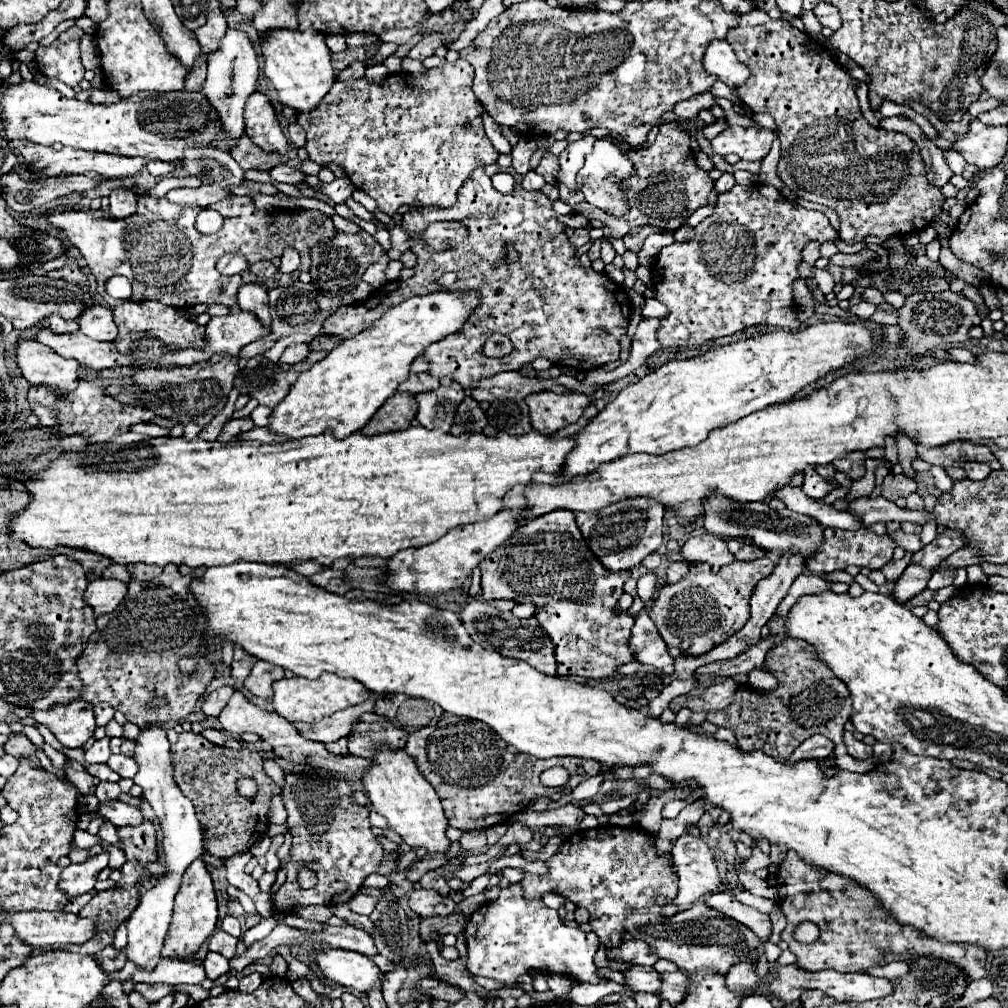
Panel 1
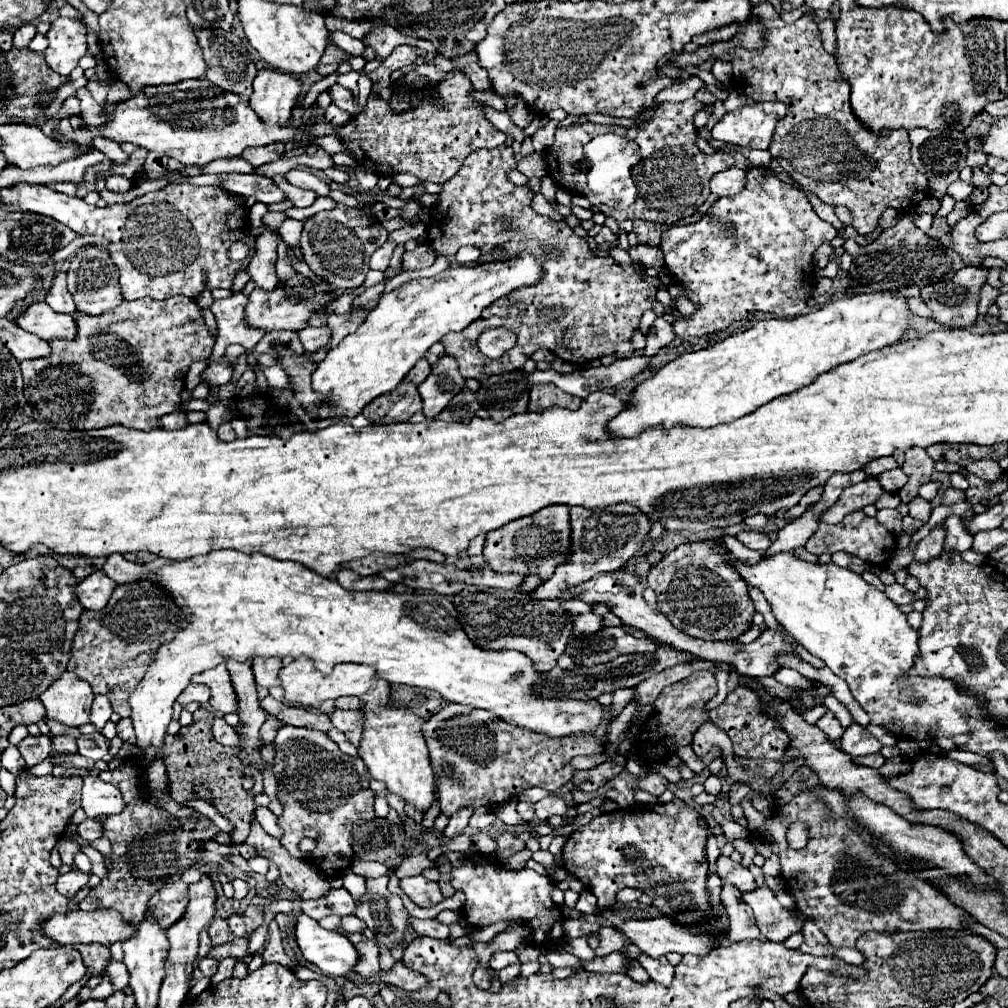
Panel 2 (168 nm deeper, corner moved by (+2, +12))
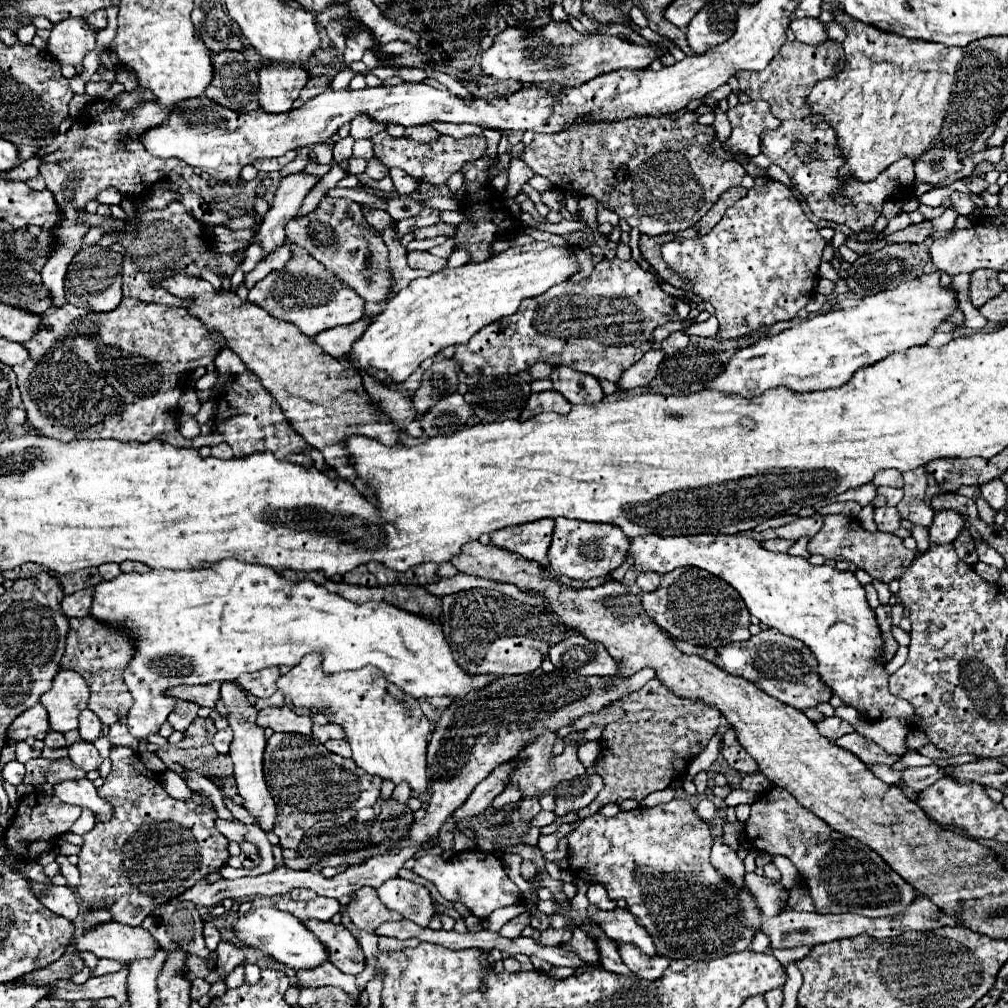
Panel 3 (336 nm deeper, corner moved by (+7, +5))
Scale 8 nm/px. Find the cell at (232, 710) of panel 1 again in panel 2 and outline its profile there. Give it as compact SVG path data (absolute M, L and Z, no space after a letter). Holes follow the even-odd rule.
M218 664L216 668L210 668L202 674L192 676L192 682L202 682L208 684L212 690L210 696L210 706L222 714L232 714L236 712L236 694L232 688L232 680L228 676L226 664Z

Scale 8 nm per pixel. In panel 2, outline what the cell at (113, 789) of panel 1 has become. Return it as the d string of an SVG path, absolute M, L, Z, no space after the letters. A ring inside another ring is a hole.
M126 762L122 766L118 766L116 770L110 772L100 772L100 778L104 782L116 784L124 796L124 810L116 816L108 816L106 824L104 824L104 836L112 842L112 848L132 848L132 852L128 854L118 854L112 852L112 864L116 864L116 870L110 870L106 874L106 878L100 880L100 884L96 888L90 890L90 894L78 904L82 910L96 910L96 908L112 908L118 910L124 920L128 920L128 924L138 924L144 916L144 910L148 906L148 900L152 898L152 894L168 882L174 882L180 878L180 874L190 868L196 858L200 856L200 842L204 840L212 840L212 836L218 832L218 828L204 818L202 814L194 814L190 820L180 820L180 824L172 824L172 818L168 812L164 812L162 808L154 806L152 802L148 802L142 794L140 794L140 778L142 776L140 770L136 770L134 764ZM116 858L128 858L128 874L130 880L126 880L126 864L124 862L116 862Z

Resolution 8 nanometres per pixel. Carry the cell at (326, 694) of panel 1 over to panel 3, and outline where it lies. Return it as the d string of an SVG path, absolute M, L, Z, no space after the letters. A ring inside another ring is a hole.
M311 653L301 659L287 675L277 681L279 691L295 707L317 709L329 723L337 723L345 731L345 739L351 745L353 761L357 767L381 779L391 779L395 785L407 781L417 795L427 791L427 743L431 723L423 715L415 697L399 691L399 687L383 679L383 671L377 667L363 667L359 671L343 671L325 675L319 655Z

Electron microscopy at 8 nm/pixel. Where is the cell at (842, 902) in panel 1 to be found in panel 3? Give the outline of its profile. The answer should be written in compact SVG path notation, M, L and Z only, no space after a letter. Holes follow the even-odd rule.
M771 787L751 805L745 833L757 851L785 855L799 869L815 909L819 913L859 913L865 917L889 917L915 901L917 891L903 881L873 849L831 829L823 819L807 811L789 791Z

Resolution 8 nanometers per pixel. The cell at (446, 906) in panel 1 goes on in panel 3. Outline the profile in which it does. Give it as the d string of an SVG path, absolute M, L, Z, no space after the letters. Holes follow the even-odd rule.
M401 877L387 879L387 883L379 885L375 891L389 909L397 911L403 915L403 919L409 919L419 927L427 927L435 913L429 889L413 881Z

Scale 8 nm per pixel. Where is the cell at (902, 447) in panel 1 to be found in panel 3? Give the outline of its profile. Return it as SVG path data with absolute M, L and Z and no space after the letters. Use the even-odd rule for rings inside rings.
M917 467L915 471L907 471L907 473L903 473L903 479L905 479L905 487L903 487L905 497L897 505L901 517L915 525L931 527L935 511L925 505L925 489L927 489L925 469Z

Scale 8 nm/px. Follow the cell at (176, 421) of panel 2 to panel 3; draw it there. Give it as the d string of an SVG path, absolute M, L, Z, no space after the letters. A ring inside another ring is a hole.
M183 415L181 421L179 421L179 431L183 433L183 437L187 439L193 439L199 435L199 423L195 421L195 417L189 417L189 415Z

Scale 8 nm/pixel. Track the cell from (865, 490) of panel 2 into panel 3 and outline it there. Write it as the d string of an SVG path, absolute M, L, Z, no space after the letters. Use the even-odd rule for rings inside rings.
M811 515L811 517L803 517L803 519L795 519L787 525L781 525L775 529L777 537L781 539L791 539L791 541L797 541L801 537L813 537L819 533L823 525L823 517L821 515Z

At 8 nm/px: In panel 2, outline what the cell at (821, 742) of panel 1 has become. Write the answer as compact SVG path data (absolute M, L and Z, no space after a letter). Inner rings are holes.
M826 712L826 714L816 722L816 726L818 726L822 732L826 732L826 736L828 736L830 740L838 740L838 738L842 736L842 732L844 732L844 728L840 726L840 722L834 718L832 712Z

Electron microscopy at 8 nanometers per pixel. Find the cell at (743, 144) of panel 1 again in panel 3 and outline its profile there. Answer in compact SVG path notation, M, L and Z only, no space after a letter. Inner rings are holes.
M767 101L739 103L727 111L727 117L733 127L727 145L733 151L741 151L747 155L759 155L763 131L771 131L781 125L781 121L773 117Z

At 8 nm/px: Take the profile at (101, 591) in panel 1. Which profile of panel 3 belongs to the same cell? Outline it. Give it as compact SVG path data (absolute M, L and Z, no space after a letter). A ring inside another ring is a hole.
M91 587L83 589L83 591L75 591L71 595L65 595L65 599L61 603L61 611L65 617L87 617L91 601L93 601Z

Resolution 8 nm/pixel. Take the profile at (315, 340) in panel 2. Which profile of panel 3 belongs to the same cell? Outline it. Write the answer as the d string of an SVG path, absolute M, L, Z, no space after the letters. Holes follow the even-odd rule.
M359 319L359 321L351 323L351 325L333 327L331 331L323 331L313 341L317 345L321 345L325 353L329 353L329 355L339 359L339 357L345 357L351 351L353 343L365 333L365 329L369 325L371 325L371 319Z

